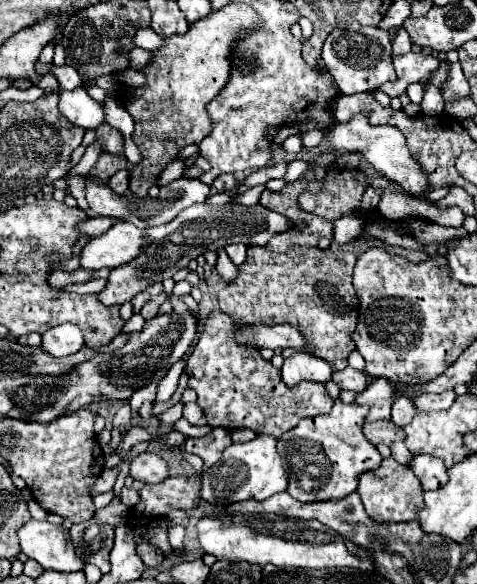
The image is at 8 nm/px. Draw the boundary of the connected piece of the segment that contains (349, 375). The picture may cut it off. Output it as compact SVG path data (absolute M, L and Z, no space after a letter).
M345 368L345 370L335 370L331 380L341 388L341 390L353 390L353 392L363 392L367 388L367 374L359 372L355 368Z

